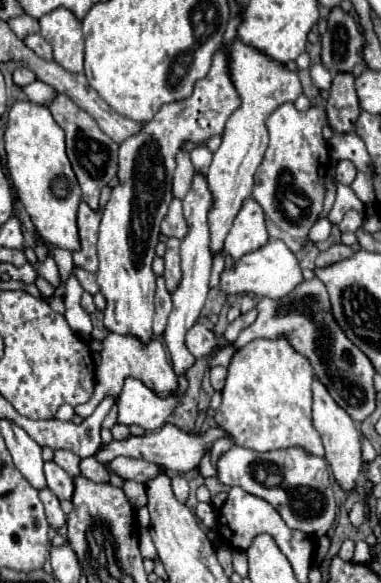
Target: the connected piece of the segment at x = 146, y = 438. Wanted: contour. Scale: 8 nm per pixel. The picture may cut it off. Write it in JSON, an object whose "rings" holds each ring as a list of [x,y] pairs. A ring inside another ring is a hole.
{"rings":[[[164,424],[160,430],[154,430],[154,432],[148,432],[144,436],[128,436],[124,440],[112,440],[108,444],[100,444],[98,452],[94,454],[94,458],[102,464],[118,458],[118,456],[130,456],[130,458],[140,458],[140,460],[146,460],[146,462],[154,462],[166,470],[172,470],[172,472],[188,472],[188,470],[194,470],[198,468],[200,464],[200,458],[204,456],[206,448],[212,446],[214,440],[226,436],[226,432],[222,428],[212,428],[208,430],[206,434],[200,434],[200,436],[192,436],[192,434],[186,434],[182,430],[178,430],[174,424]]]}

